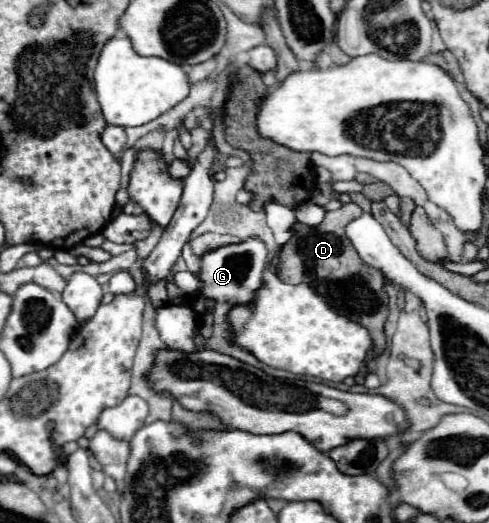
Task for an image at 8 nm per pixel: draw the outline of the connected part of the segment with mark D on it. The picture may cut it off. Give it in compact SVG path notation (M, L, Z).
M348 202L334 212L326 212L324 220L316 228L312 226L308 228L306 224L296 222L292 228L292 238L282 246L278 254L278 270L280 270L278 276L282 278L282 282L288 282L288 284L306 282L306 284L316 284L312 288L316 288L318 292L328 292L332 306L340 314L368 328L374 340L374 356L378 356L384 350L382 326L388 314L388 308L386 308L388 298L386 298L386 292L382 290L386 280L378 270L374 270L372 266L366 266L358 258L358 252L354 250L352 242L344 236L346 222L356 218L358 214L362 214L362 210L356 204Z

